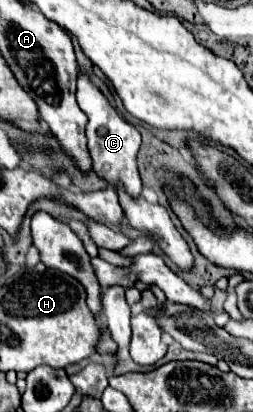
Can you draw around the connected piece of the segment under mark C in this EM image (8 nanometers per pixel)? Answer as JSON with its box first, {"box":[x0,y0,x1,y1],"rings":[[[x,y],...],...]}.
{"box":[77,74,141,198],"rings":[[[79,74],[77,80],[77,104],[79,108],[87,114],[89,122],[87,122],[87,148],[93,160],[93,170],[99,178],[103,178],[109,186],[117,188],[119,184],[125,188],[125,192],[131,198],[139,198],[141,196],[141,178],[139,178],[139,170],[137,170],[137,150],[141,146],[141,134],[139,130],[125,122],[115,108],[109,104],[109,100],[101,94],[101,90],[83,74]]]}

